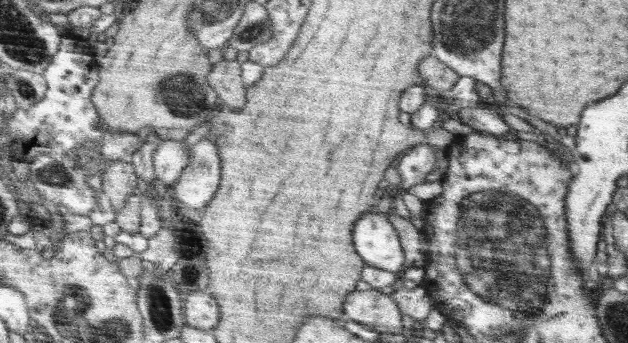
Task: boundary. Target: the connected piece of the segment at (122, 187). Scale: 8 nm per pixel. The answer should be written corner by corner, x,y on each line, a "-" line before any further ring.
110,161
107,171
102,176
102,189
105,199
110,201
115,211
121,210
126,200
140,184
131,162

